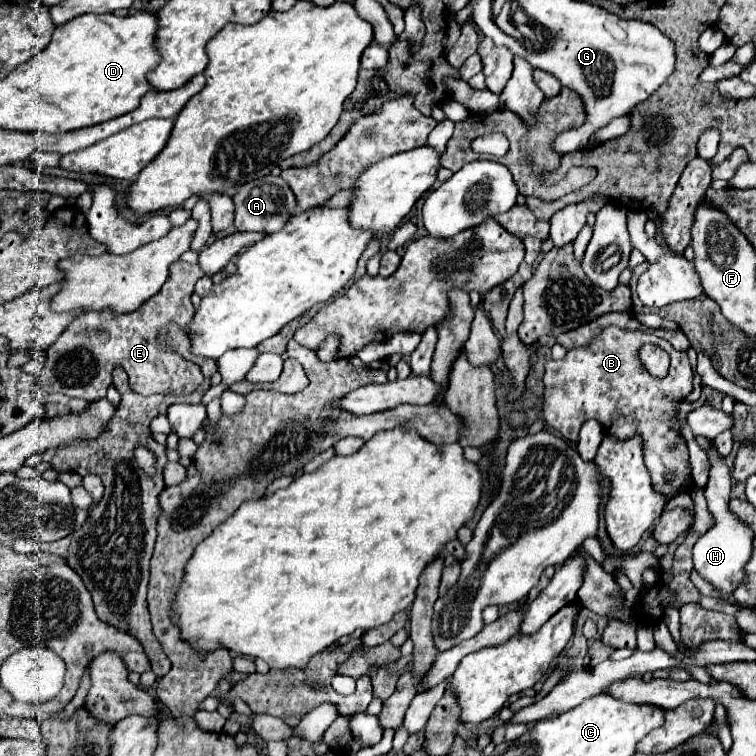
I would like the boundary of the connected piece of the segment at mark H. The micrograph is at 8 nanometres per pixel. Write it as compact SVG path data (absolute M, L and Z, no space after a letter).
M708 452L708 456L712 460L712 470L710 470L708 484L704 488L704 496L706 496L708 510L714 518L714 525L694 545L692 558L698 574L704 580L708 580L714 586L714 590L720 594L720 602L730 604L730 598L734 596L736 588L746 578L746 564L752 556L754 532L752 528L748 528L748 524L740 522L740 518L728 508L732 478L726 462L716 452Z

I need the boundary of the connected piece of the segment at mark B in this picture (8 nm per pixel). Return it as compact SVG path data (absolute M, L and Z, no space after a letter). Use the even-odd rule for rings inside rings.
M610 326L600 336L596 336L588 346L570 350L562 360L548 360L546 374L544 374L542 380L544 380L544 420L548 422L548 426L552 430L556 430L562 438L576 442L580 426L586 420L594 418L606 428L608 434L612 434L616 438L628 438L628 436L640 434L642 440L644 440L644 462L648 464L648 470L652 474L654 488L668 494L670 498L672 498L672 494L676 494L676 490L682 486L684 478L688 476L686 440L680 434L680 426L672 422L672 416L676 412L676 404L686 394L690 394L690 390L692 390L694 374L692 374L686 352L674 350L670 342L666 342L666 340L654 336L654 334L628 332L628 330ZM644 344L656 344L656 346L660 346L662 350L666 350L670 354L668 376L656 378L644 368L644 364L640 362L640 356L638 356L638 352ZM666 474L672 474L672 478L666 480L664 478Z

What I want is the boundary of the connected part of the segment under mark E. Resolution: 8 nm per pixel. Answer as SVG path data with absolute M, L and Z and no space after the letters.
M176 260L170 266L170 276L164 288L160 288L160 292L152 296L148 304L136 308L136 312L124 312L124 316L116 316L116 312L88 312L86 316L78 316L46 352L46 364L40 374L40 384L44 390L60 392L70 398L82 398L86 402L100 400L106 396L106 390L112 384L114 368L120 366L126 370L132 390L142 396L192 394L204 380L202 370L184 360L164 342L164 326L176 324L182 332L190 330L190 322L196 312L190 296L200 276L204 276L204 272L198 264Z

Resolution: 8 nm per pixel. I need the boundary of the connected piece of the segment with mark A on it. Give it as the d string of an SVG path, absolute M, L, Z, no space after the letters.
M272 174L262 176L260 180L252 180L252 184L244 184L236 188L232 200L236 206L234 226L238 228L238 232L264 232L264 234L278 232L286 226L288 218L298 210L296 196L290 190L290 186L280 176L272 176Z

